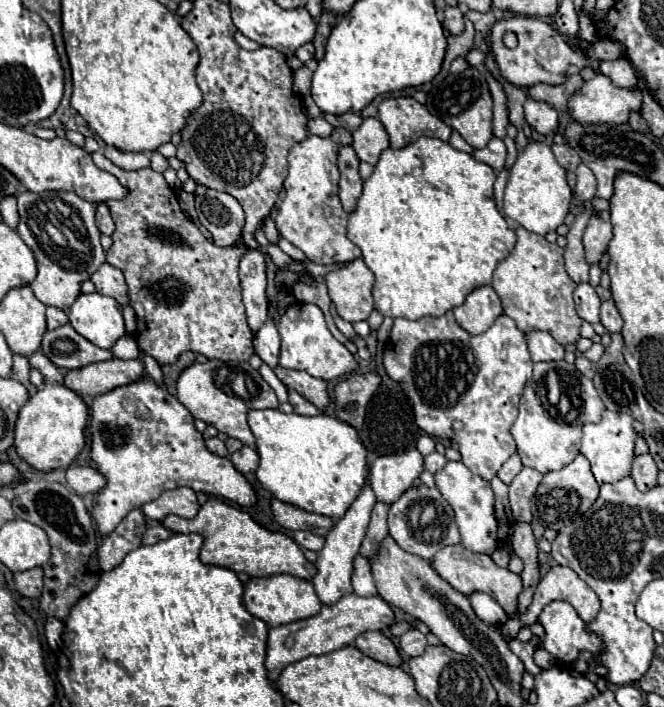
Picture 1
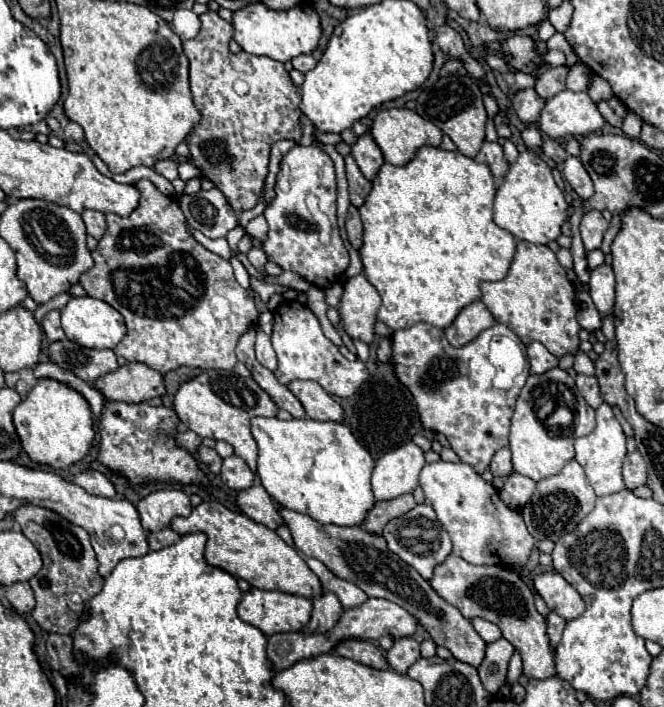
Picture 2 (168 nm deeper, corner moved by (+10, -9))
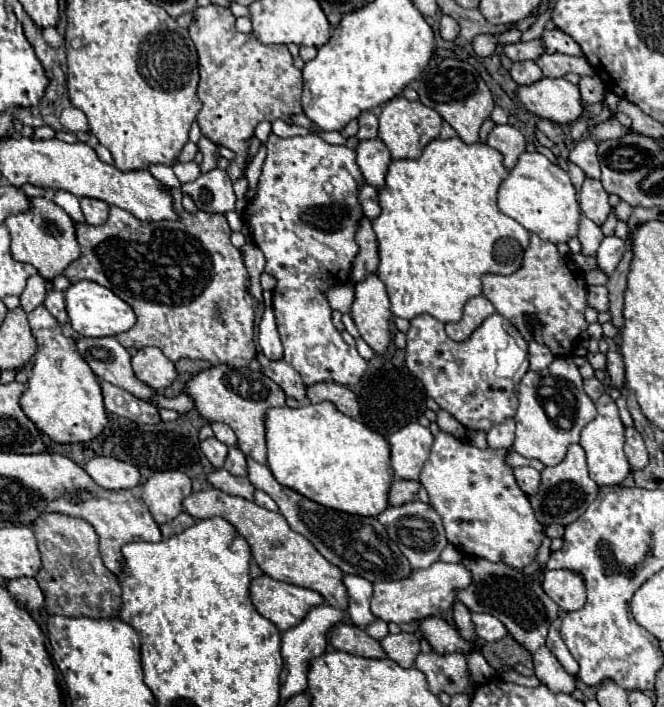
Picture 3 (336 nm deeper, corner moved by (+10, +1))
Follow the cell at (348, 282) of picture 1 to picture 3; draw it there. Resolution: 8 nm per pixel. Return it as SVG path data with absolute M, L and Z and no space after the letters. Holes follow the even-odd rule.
M368 275L366 281L358 283L356 299L352 305L352 319L362 335L362 339L374 349L374 353L384 355L390 345L390 299L386 287L376 275Z

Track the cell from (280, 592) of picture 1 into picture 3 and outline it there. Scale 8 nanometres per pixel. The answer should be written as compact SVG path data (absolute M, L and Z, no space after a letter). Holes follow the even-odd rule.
M262 575L252 581L250 597L260 615L272 621L280 631L296 627L310 609L324 603L324 597L312 589L276 581Z

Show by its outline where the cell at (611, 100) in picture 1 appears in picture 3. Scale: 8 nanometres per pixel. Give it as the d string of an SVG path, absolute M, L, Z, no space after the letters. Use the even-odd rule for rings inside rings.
M542 77L536 83L520 85L516 89L516 97L536 117L550 119L560 125L576 121L584 111L578 85L572 85L566 79Z

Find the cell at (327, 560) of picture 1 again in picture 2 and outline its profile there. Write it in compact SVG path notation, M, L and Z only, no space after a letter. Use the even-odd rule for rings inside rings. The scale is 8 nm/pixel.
M322 591L320 597L312 597L312 619L304 627L306 631L328 631L336 625L342 613L342 605L332 591Z

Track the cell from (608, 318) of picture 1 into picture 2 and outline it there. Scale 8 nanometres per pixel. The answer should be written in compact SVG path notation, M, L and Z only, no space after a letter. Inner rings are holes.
M600 265L590 273L590 297L602 317L612 313L614 307L614 273L612 267Z

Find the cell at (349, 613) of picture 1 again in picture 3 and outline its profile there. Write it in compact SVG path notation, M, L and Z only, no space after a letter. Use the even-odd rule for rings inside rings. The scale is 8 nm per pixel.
M436 561L428 569L410 571L406 577L398 581L380 581L374 583L374 597L372 597L372 613L390 623L412 623L430 615L440 615L450 619L452 605L456 603L456 593L466 589L472 581L470 569L464 563L444 563Z

